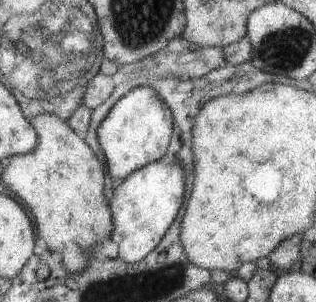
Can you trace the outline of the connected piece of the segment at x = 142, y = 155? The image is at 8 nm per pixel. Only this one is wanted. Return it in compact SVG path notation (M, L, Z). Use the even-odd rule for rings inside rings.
M138 86L127 91L97 130L110 175L123 181L136 169L165 157L175 124L171 106L151 86Z

